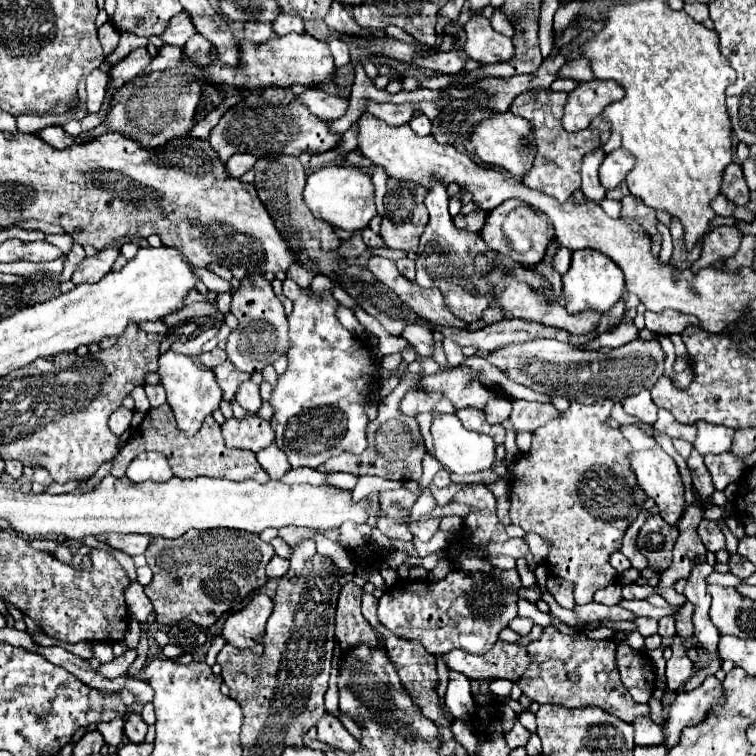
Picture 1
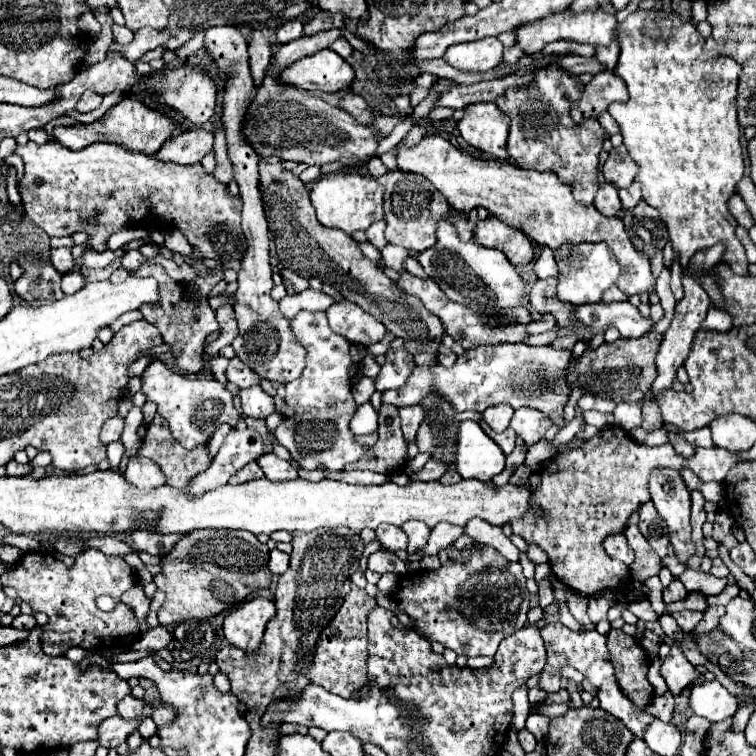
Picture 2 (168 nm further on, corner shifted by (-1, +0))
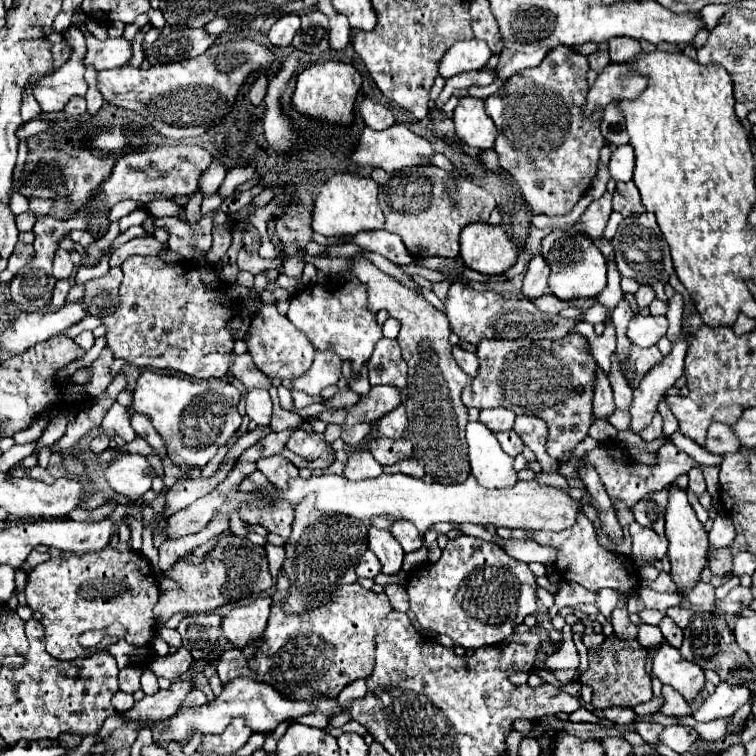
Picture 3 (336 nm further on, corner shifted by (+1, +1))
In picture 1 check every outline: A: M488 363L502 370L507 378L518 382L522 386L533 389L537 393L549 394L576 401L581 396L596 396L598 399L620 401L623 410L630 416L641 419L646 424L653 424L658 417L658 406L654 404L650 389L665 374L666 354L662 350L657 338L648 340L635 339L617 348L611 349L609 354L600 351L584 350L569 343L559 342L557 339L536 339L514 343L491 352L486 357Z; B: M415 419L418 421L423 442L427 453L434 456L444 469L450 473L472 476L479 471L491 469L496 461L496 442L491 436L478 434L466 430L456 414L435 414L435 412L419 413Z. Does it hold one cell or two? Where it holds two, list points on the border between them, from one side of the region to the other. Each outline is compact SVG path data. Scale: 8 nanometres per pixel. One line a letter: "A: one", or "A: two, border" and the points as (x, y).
A: two, border (649, 389), (642, 388), (636, 394), (626, 395), (620, 401)
B: two, border (432, 413), (429, 433), (432, 439), (434, 455)

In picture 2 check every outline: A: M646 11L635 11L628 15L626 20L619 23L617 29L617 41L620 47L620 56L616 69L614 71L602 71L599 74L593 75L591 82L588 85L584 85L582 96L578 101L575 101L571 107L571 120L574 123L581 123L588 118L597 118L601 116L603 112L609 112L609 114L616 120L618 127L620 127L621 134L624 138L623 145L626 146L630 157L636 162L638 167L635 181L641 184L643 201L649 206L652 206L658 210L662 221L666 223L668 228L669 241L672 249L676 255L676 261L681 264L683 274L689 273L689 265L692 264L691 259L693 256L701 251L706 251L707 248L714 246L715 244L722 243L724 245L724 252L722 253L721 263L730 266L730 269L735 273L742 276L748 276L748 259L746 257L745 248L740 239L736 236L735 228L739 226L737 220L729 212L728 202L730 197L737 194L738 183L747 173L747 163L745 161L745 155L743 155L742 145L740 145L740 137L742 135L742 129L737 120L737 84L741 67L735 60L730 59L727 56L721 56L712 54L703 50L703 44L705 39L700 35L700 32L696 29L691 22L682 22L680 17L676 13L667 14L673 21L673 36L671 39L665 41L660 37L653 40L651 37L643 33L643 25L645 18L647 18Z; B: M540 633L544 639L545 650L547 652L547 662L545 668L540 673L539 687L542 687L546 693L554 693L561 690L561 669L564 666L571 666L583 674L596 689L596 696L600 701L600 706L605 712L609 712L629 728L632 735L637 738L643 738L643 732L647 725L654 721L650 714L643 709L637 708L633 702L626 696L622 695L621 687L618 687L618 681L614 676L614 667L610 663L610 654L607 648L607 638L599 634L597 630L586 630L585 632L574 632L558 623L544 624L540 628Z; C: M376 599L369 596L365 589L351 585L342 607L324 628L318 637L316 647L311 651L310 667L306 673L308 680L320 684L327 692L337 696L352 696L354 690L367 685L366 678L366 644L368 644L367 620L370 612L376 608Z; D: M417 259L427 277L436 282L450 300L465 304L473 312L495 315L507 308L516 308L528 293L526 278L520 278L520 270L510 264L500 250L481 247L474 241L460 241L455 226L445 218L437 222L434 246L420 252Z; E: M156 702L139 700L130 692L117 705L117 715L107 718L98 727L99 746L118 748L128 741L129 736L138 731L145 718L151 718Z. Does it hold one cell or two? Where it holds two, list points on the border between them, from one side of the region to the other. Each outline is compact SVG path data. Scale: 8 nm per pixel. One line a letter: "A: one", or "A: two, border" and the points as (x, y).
A: two, border (613, 73), (624, 82), (628, 98), (624, 102), (614, 102), (607, 111)
B: one
C: one
D: one
E: two, border (145, 703), (140, 714), (134, 718), (126, 719), (121, 715), (117, 715)

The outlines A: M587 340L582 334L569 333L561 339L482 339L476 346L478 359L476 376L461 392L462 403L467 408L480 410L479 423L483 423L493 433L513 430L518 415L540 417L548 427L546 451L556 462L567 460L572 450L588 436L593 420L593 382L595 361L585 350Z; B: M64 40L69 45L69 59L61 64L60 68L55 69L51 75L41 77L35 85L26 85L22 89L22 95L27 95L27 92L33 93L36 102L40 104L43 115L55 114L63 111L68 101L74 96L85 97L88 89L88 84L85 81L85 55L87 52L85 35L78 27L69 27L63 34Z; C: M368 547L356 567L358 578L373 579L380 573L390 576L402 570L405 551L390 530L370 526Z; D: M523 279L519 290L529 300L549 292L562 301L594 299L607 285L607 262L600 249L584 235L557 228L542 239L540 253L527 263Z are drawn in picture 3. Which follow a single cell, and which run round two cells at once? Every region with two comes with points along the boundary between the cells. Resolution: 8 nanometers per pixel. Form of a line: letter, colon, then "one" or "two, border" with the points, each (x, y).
A: two, border (480, 410), (487, 407), (503, 406), (510, 409), (516, 416)
B: one
C: two, border (369, 548), (379, 560), (381, 572)
D: two, border (540, 252), (549, 268), (547, 284), (550, 292)

